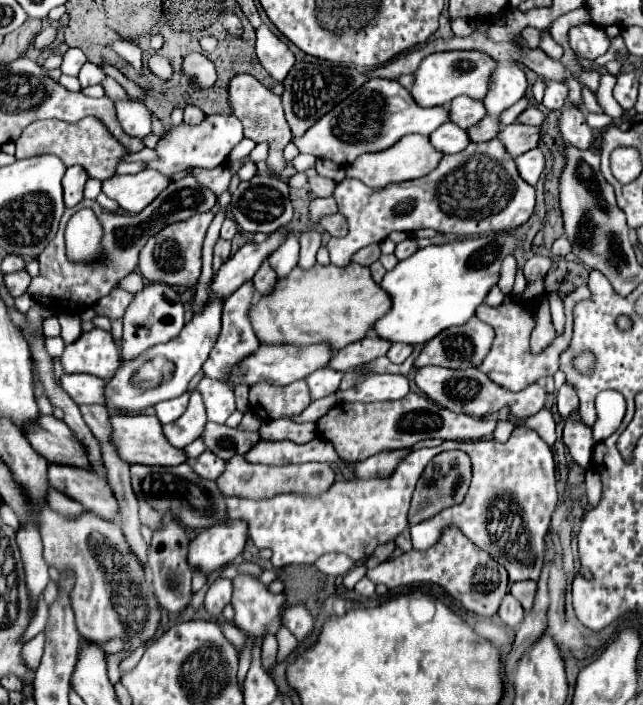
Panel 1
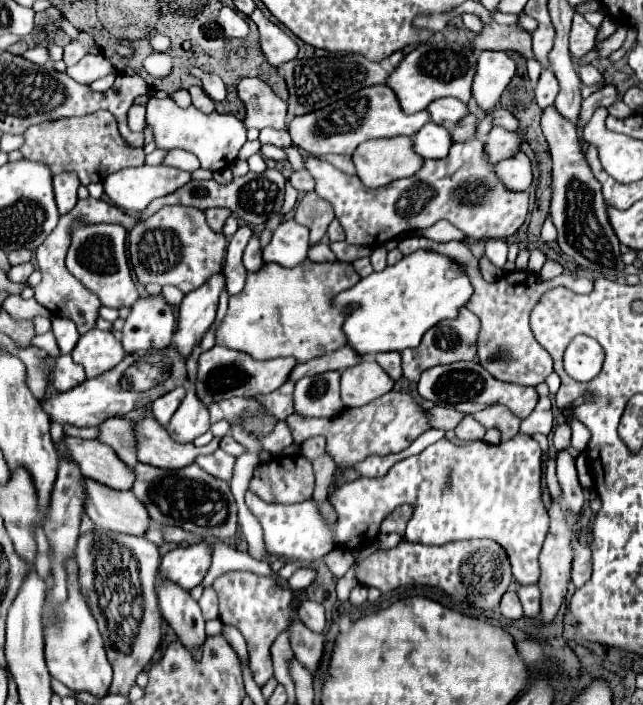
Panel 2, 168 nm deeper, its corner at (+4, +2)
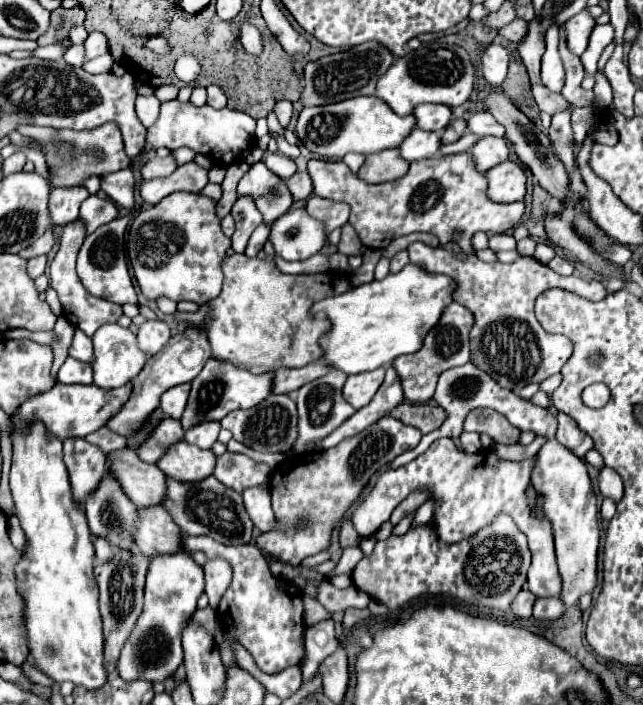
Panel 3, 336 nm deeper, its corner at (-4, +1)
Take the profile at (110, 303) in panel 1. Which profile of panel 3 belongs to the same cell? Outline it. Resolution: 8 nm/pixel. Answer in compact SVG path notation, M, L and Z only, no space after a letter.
M130 216L116 218L114 222L104 224L94 234L86 236L86 240L80 248L78 266L76 266L78 276L90 294L94 294L98 298L106 298L116 304L128 304L128 302L136 304L138 302L130 272L128 272L128 264L126 264L126 254L124 254L124 230L126 230L128 222L130 222Z

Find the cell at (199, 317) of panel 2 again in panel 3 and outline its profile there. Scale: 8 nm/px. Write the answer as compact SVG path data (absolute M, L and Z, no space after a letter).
M184 330L182 334L176 334L168 340L168 344L154 354L146 366L142 368L142 372L134 378L132 382L132 394L126 400L126 404L106 422L106 426L116 432L122 434L126 438L134 436L144 422L150 418L150 414L158 408L160 404L160 396L162 392L166 392L172 386L184 384L184 382L192 382L194 376L200 374L202 366L210 360L210 346L206 346L206 338L202 338L202 334L194 334L194 330Z

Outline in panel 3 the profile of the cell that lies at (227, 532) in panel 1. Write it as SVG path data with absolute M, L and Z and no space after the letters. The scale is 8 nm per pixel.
M188 552L158 556L150 562L144 584L144 610L126 640L120 658L118 674L126 682L146 680L164 682L182 664L182 632L196 610L196 600L204 592L204 572Z

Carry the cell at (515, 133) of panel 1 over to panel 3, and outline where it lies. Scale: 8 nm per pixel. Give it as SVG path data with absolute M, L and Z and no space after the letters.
M480 138L476 144L470 148L472 160L476 164L478 172L488 172L492 166L508 160L510 148L504 138Z

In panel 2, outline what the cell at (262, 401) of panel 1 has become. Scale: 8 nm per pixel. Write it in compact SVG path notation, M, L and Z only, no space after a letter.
M286 381L280 389L268 395L256 395L254 399L260 403L262 411L276 417L278 421L286 421L288 415L294 413L294 381Z

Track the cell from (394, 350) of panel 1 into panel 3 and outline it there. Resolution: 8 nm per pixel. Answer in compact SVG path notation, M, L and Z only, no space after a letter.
M390 366L390 368L386 368L386 378L384 378L382 386L378 388L378 392L374 394L372 402L368 406L360 408L354 416L350 416L338 430L334 430L334 434L330 434L322 442L318 442L316 448L332 448L338 442L342 442L344 438L356 436L358 432L362 432L370 424L384 418L390 410L394 410L402 402L404 402L402 386L398 382L398 376L394 374L394 368Z

